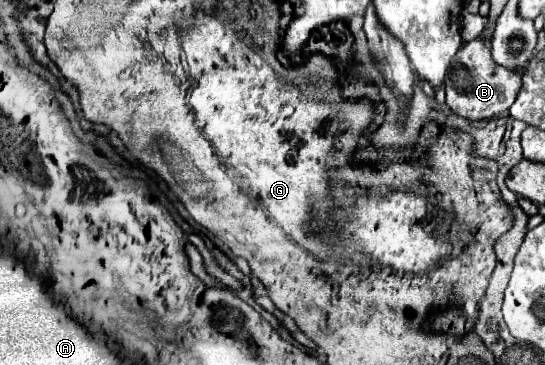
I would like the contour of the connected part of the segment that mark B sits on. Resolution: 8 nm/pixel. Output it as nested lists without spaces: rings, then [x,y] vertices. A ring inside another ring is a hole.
[[[476,38],[466,46],[462,46],[452,58],[452,64],[448,68],[448,76],[444,82],[446,104],[454,114],[462,118],[486,120],[506,112],[516,100],[520,86],[522,86],[520,74],[494,64],[490,58],[490,46],[486,46],[480,38]]]

